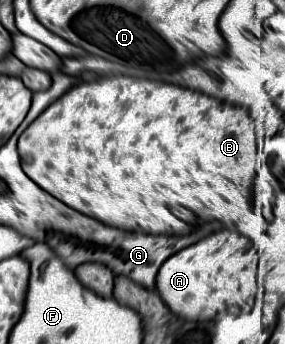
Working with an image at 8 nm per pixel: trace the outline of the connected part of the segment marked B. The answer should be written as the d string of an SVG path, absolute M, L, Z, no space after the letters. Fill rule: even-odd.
M110 75L110 77L100 77L96 81L82 81L68 89L60 99L56 99L36 121L32 121L26 131L18 139L18 153L22 161L24 173L40 185L44 191L66 203L68 207L94 217L106 225L118 227L118 229L128 229L136 233L152 233L152 235L188 235L196 225L202 221L214 221L216 213L220 217L220 209L228 209L230 201L232 205L240 207L240 201L236 199L248 199L252 197L252 179L254 179L254 169L256 169L256 133L254 133L254 119L250 117L250 111L238 105L224 103L214 97L208 97L204 93L162 83L162 81L150 81L150 79L136 79L136 77L126 77L126 75Z

